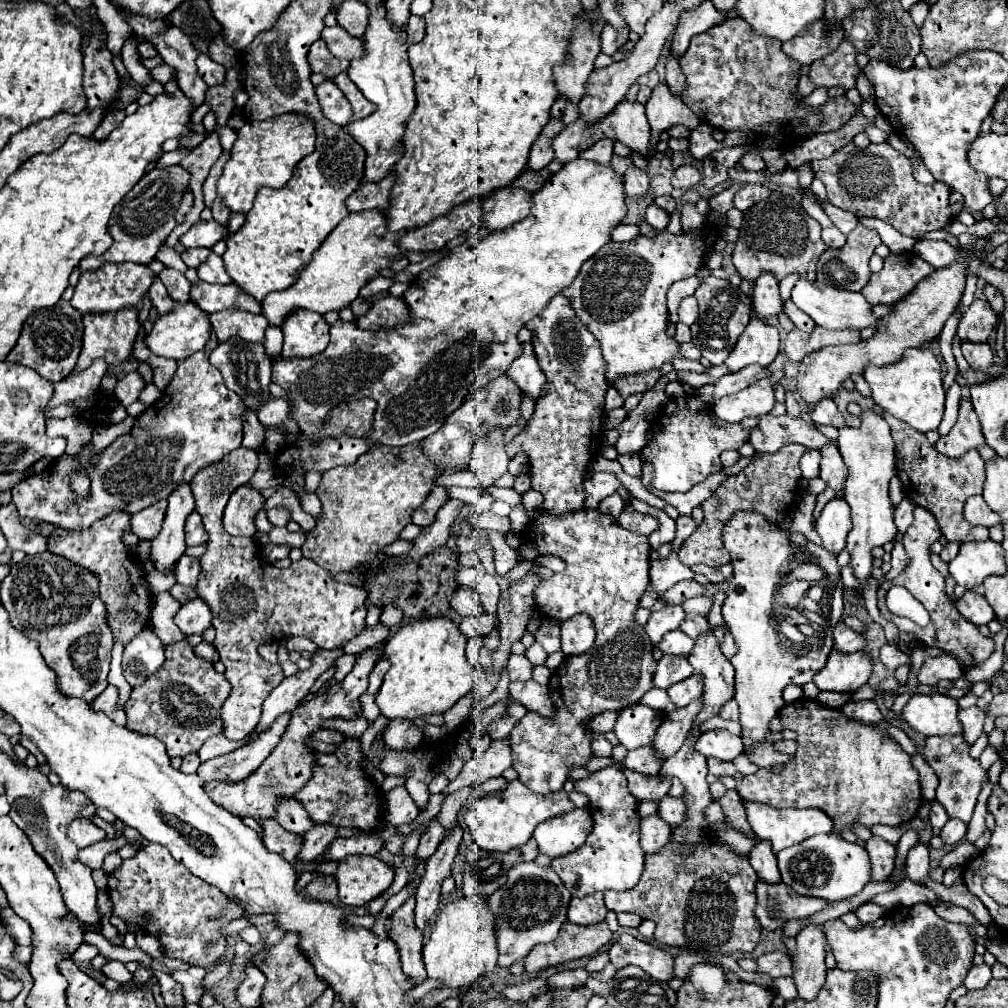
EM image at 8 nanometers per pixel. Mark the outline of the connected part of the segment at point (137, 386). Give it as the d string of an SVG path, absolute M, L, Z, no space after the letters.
M133 370L133 372L129 372L127 376L123 376L123 378L117 382L117 386L115 386L115 398L117 398L123 406L129 406L129 404L135 402L135 398L139 396L139 392L141 392L143 388L145 388L143 376L141 376L137 370Z

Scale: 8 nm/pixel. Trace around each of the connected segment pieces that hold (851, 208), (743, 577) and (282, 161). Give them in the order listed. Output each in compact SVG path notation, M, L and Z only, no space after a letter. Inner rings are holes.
M887 142L869 144L865 150L857 148L855 144L847 144L833 156L811 162L811 166L815 176L825 184L827 200L833 206L853 214L881 218L911 238L919 238L925 232L943 228L962 210L961 204L949 204L951 188L947 184L935 182L927 186L917 182L913 178L909 160Z
M733 514L731 522L727 522L723 528L723 544L729 550L733 564L733 578L723 602L723 620L737 644L737 654L731 658L735 668L735 702L739 704L741 712L739 724L743 730L743 744L751 746L765 740L765 734L769 732L769 720L783 708L783 688L787 684L803 686L811 682L815 670L825 666L831 652L831 630L841 620L843 612L843 584L839 576L833 578L823 574L823 594L827 602L817 602L815 608L809 606L811 600L801 600L795 606L789 606L787 602L775 602L775 590L779 590L779 582L783 580L781 572L787 570L791 562L795 562L795 546L791 546L791 538L787 538L785 530L765 522L761 514ZM793 610L801 616L797 626L807 628L805 642L799 644L789 642L777 630L779 622L783 622L787 616L793 618Z
M283 114L263 122L247 122L241 130L237 130L239 138L233 144L231 158L227 166L223 166L223 174L217 182L217 196L231 212L247 214L253 208L255 192L261 186L283 188L291 178L295 164L313 152L315 148L315 126L307 116Z

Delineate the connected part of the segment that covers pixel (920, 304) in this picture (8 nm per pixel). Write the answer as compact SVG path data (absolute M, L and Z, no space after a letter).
M959 262L959 266L949 266L947 270L935 270L931 278L925 278L919 286L915 286L909 298L897 302L895 310L883 318L883 322L887 322L887 330L877 330L871 340L847 346L827 346L803 358L799 364L795 392L801 396L807 410L811 412L823 398L833 398L833 394L843 388L843 382L853 374L863 374L867 364L889 366L899 362L903 352L909 348L927 348L941 334L947 318L955 312L965 290L965 278L967 270L963 270L963 262Z

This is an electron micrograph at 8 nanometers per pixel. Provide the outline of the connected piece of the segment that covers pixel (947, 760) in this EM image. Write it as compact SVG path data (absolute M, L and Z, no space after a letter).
M957 734L957 736L931 736L931 738L925 738L923 756L925 756L927 764L939 776L937 802L947 810L947 814L951 818L959 818L963 822L969 822L969 818L973 814L973 808L977 804L977 796L981 792L981 786L989 780L989 772L981 766L979 760L971 758L967 740L961 734Z

